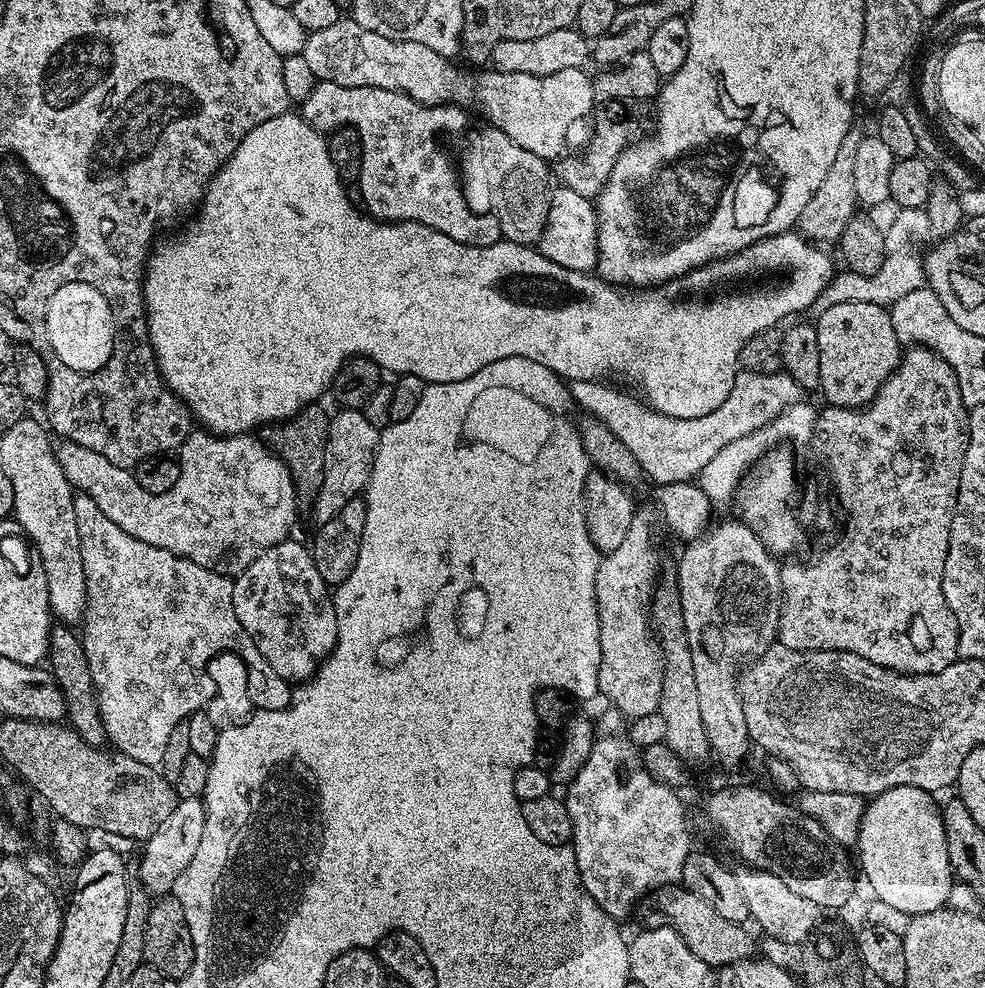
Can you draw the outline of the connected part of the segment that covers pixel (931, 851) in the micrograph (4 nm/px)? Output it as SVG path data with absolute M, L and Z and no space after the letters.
M894 786L865 803L860 823L859 871L862 876L864 871L877 901L904 912L908 918L945 907L954 883L946 854L942 808L932 800L933 793L918 786Z

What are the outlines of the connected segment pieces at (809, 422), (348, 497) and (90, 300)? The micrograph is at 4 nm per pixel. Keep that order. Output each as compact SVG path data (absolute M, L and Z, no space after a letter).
M799 402L790 405L784 412L778 414L769 424L754 430L753 433L746 434L745 437L738 438L736 442L730 442L706 466L703 466L698 477L700 489L707 494L709 500L719 502L719 500L731 501L735 497L736 489L740 487L748 469L768 451L769 448L779 445L781 442L792 442L797 440L804 444L813 439L816 426L817 409L811 408L806 402Z
M340 408L337 413L328 421L324 481L310 508L317 525L330 522L330 518L334 518L334 514L338 514L346 502L357 499L367 489L376 451L380 449L381 429L370 426L361 409Z
M66 286L54 294L50 328L44 330L44 338L52 340L52 352L56 352L66 368L74 372L92 372L106 360L112 344L112 322L106 302L88 286Z

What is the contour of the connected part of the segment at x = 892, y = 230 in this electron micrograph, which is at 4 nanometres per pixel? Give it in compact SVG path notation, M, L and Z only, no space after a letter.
M903 208L899 209L896 213L896 216L892 222L892 225L887 225L886 235L884 237L884 258L883 264L875 272L874 275L862 275L854 274L847 270L842 270L833 275L833 278L822 290L822 294L818 296L811 304L809 308L809 315L811 317L820 316L822 313L825 313L826 310L830 309L831 306L837 305L841 302L872 302L875 305L882 305L884 307L891 306L898 298L902 298L916 289L925 287L927 276L924 270L924 259L921 253L916 253L914 247L910 244L918 243L920 240L926 240L930 235L930 226L926 210L923 208Z

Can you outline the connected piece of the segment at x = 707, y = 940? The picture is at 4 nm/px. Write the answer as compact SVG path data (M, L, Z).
M679 883L665 884L664 887L655 889L647 904L648 908L639 909L641 918L645 920L643 923L649 928L673 928L686 942L686 946L690 946L693 954L702 958L702 962L706 962L713 970L719 970L726 964L737 964L753 955L752 936L744 924L735 924L722 918L714 906L702 902L698 894Z

